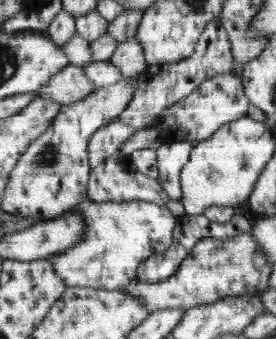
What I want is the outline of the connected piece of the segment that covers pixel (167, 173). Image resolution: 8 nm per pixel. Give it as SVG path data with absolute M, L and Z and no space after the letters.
M164 143L156 149L159 159L159 183L171 199L182 201L182 171L190 162L195 143Z

